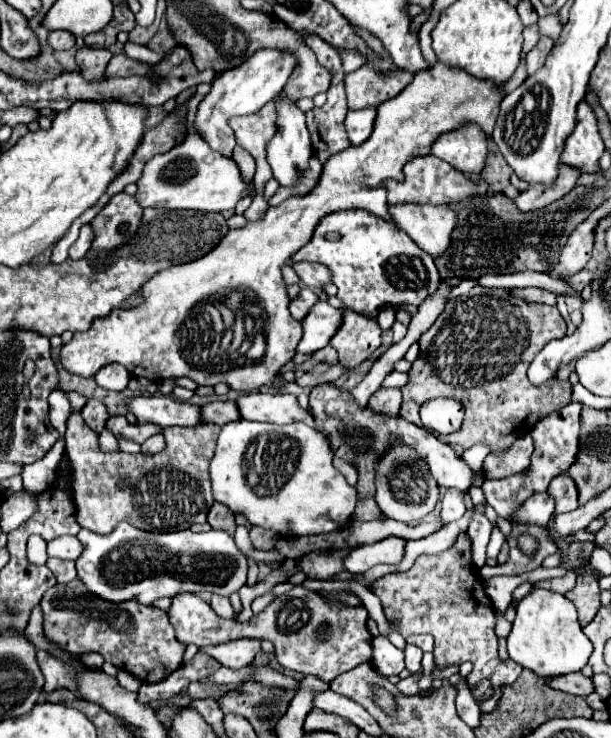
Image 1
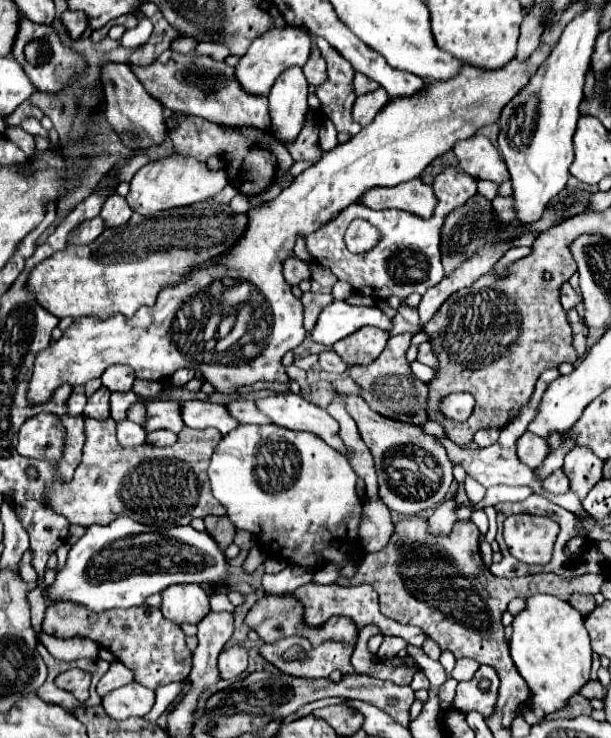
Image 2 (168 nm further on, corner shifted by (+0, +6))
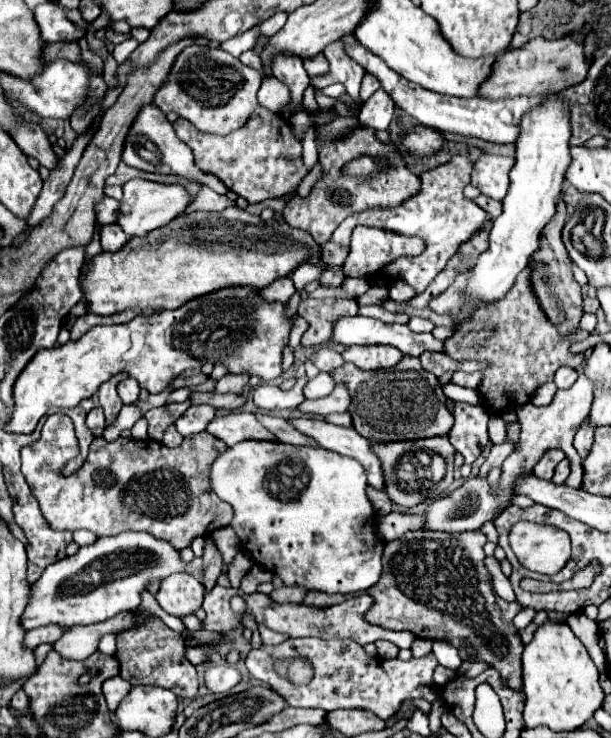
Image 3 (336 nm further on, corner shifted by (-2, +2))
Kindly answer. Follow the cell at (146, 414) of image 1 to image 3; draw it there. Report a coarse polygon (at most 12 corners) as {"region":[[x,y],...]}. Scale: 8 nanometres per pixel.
{"region":[[230,413],[206,431],[228,447],[246,439],[278,443],[252,413]]}

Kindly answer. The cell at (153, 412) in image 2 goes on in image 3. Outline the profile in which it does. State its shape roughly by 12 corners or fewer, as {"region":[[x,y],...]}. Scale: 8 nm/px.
{"region":[[210,405],[190,407],[176,423],[180,435],[202,433],[216,417]]}

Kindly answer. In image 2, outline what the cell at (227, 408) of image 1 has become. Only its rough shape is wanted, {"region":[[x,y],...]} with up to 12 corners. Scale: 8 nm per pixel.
{"region":[[236,399],[226,405],[240,423],[272,423],[254,401]]}

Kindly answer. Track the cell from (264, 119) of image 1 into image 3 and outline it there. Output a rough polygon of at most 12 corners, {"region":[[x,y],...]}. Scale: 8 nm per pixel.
{"region":[[190,45],[154,97],[202,133],[228,135],[258,107],[260,71]]}

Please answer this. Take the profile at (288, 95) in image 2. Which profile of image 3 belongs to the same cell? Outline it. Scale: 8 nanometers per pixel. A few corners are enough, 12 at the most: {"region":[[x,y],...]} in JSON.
{"region":[[292,53],[272,57],[272,75],[288,85],[292,105],[310,83],[302,59]]}

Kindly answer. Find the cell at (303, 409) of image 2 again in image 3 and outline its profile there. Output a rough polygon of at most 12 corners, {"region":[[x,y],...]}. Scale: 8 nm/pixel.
{"region":[[296,419],[320,447],[360,461],[368,485],[384,489],[382,463],[352,427]]}

